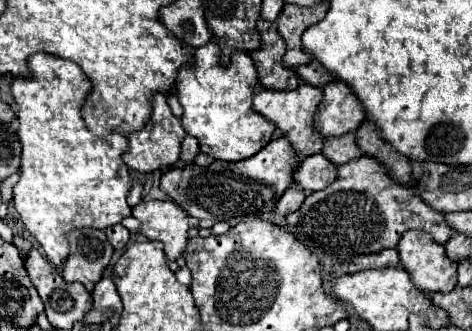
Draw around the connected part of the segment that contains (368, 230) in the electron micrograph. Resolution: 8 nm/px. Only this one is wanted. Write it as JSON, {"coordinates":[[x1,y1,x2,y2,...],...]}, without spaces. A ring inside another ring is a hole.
{"coordinates":[[368,155,340,165,336,181,326,189,308,195,300,213,302,219,296,231,300,241,304,241,312,251,324,249,340,259,352,259,362,253,396,247,408,229,430,233,442,245,454,233,446,223,444,213,430,209,420,195,394,181,382,163]]}

